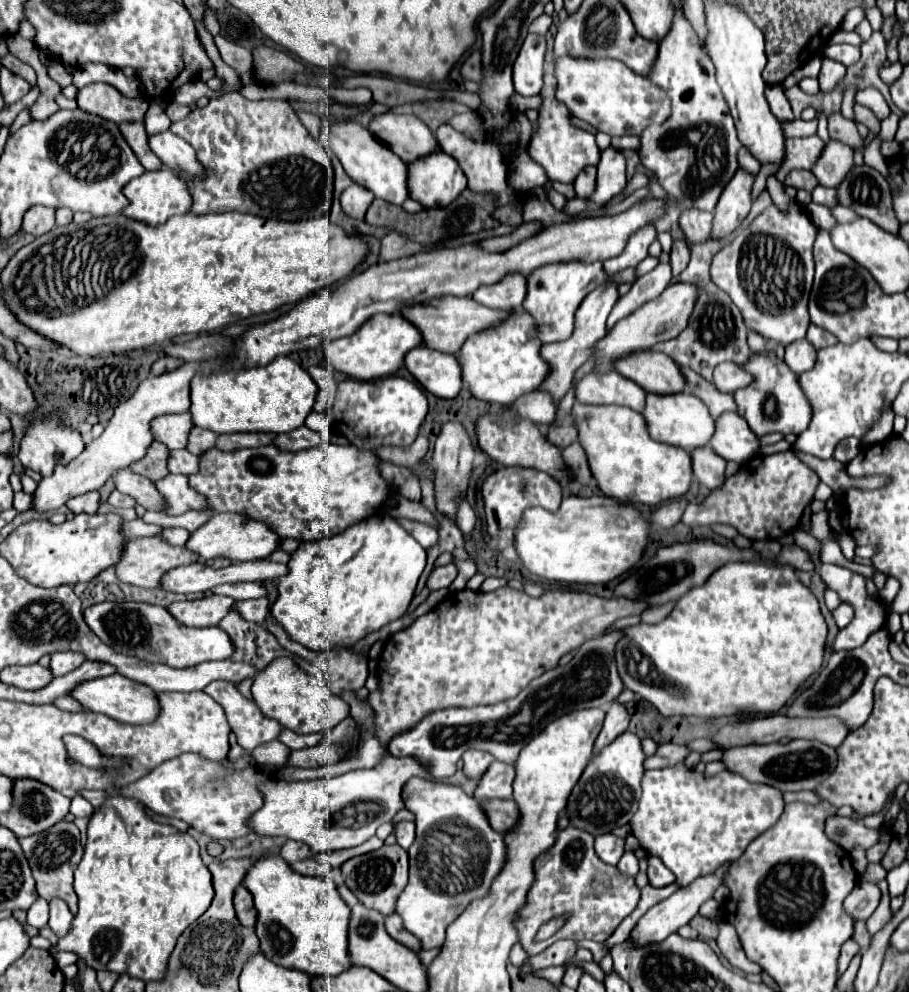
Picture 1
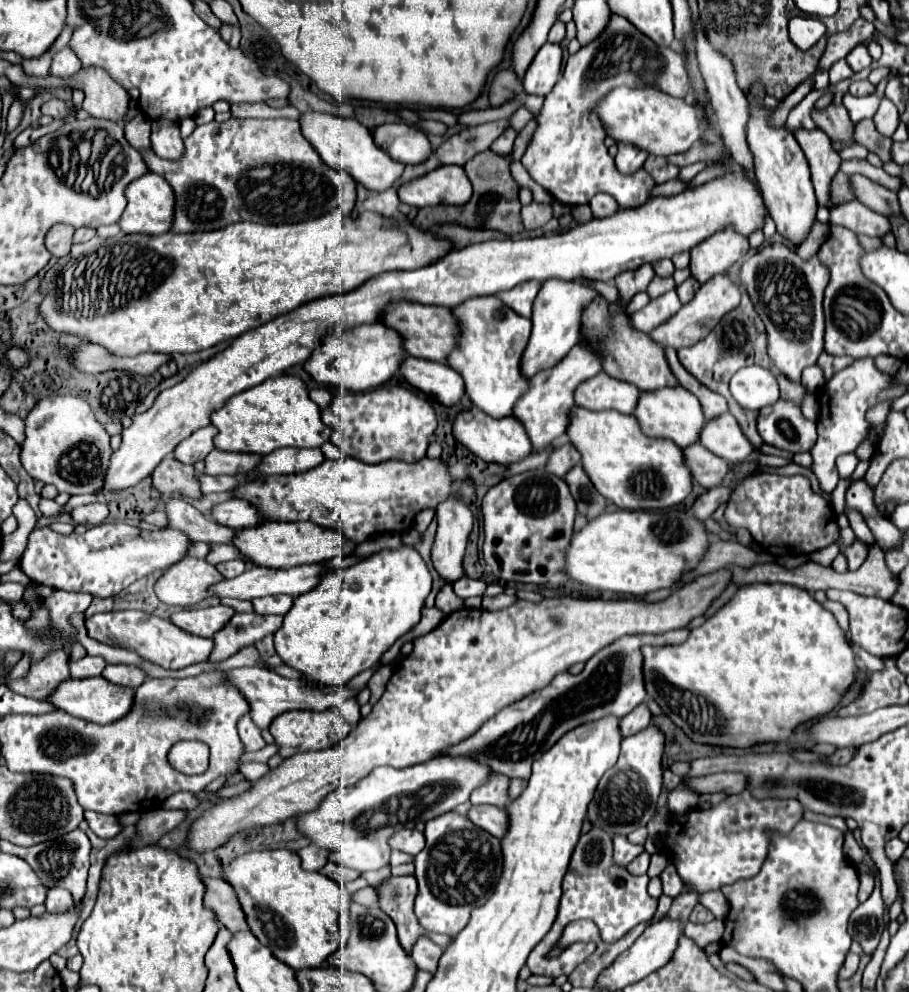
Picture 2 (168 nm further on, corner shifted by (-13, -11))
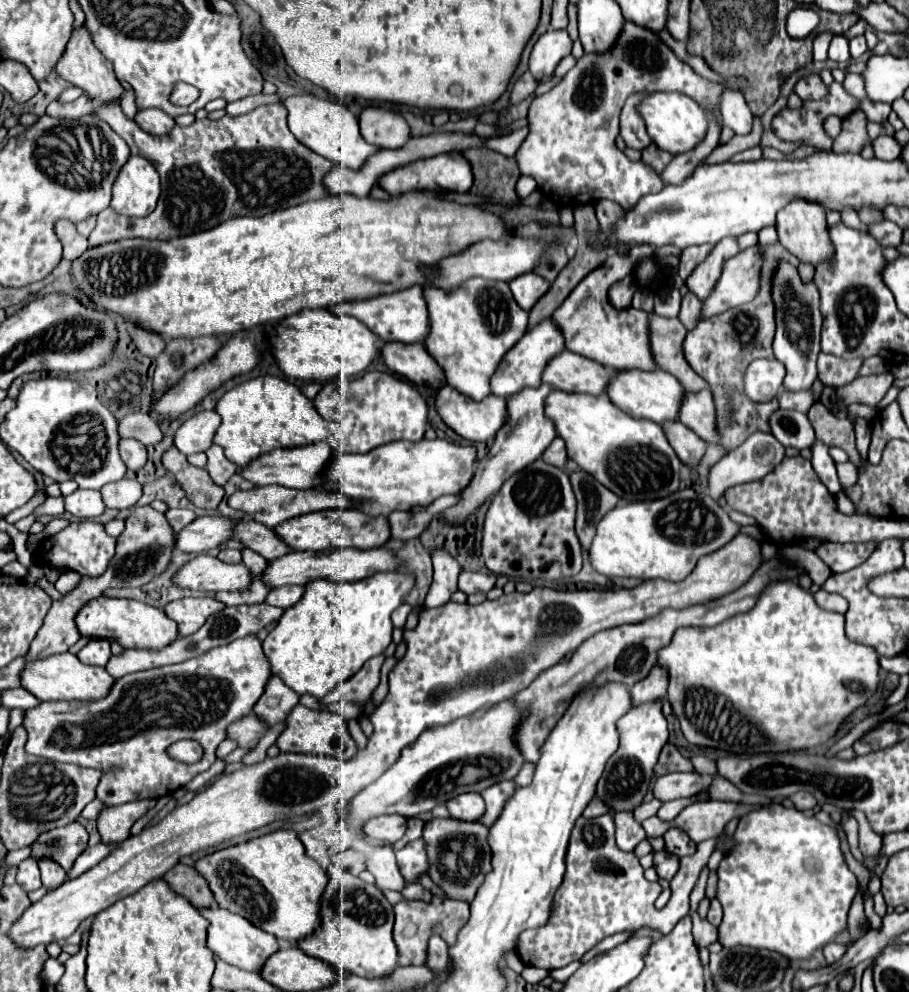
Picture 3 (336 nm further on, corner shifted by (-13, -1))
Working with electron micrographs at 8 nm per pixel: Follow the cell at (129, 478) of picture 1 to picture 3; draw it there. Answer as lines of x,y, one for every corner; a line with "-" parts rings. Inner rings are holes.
238,521
236,525
236,539
244,543
248,549
260,553
266,561
274,561
282,555
292,553
292,547
288,547
276,533
274,529
268,529
266,525
258,521

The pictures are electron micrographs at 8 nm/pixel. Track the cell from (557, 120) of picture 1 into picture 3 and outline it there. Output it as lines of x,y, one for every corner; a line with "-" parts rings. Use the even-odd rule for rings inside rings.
626,23
616,45
608,53
586,53
578,59
574,69
566,73
560,85
540,97
534,97
528,111
530,133
516,153
520,171
524,175
532,175
542,195
562,207
610,199
624,209
632,209
640,197
658,193
664,187
658,173
642,161
630,161
616,147
616,137
620,133
620,109
628,95
638,91
684,93
692,97
706,113
714,113
718,125
722,127
722,85
694,73
694,69
680,61
654,31

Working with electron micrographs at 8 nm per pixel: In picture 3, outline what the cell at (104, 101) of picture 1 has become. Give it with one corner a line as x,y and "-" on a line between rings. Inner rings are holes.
84,25
78,27
78,29
74,29
72,39
70,39
64,55
60,57
60,61
58,61
58,65
56,65
56,73
58,73
62,79
66,79
66,81
74,83
76,87
84,89
94,101
100,101
100,103
118,99
118,97
122,95
122,91
124,91
122,85
118,83
116,75
114,75
114,69
112,69
110,61
94,47
92,35
88,33
88,29
86,29

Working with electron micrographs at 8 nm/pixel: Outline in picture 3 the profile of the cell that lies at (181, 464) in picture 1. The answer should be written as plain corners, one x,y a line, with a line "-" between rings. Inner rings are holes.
322,441
322,443
314,443
314,445
306,445
306,447
296,447
296,449
276,449
272,453
268,453
266,457
258,457
254,459
246,469
240,469
242,477
246,477
248,481
252,481
256,487
262,485
282,485
282,487
292,487
292,489
310,489
320,485
320,469
324,469
324,465
328,465
328,461
332,461
332,447

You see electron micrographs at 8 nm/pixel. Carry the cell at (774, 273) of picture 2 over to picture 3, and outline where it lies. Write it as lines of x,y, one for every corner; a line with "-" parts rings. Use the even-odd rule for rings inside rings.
780,263
774,275
772,297
776,303
776,337
774,337
774,355
786,367
784,389
786,391
806,391
816,381
816,357
820,353
820,329
822,315
818,309
820,297
814,283
804,285
798,271
790,263

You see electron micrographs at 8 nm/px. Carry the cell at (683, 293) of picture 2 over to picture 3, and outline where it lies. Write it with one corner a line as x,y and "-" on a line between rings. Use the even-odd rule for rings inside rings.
688,293
688,295
682,299
682,309
680,309
678,319
682,321
682,325
684,325
688,331
692,331
692,329
698,325
698,321
702,319
702,317
700,317
700,307
702,307
702,303
698,301
698,297
696,297
694,293

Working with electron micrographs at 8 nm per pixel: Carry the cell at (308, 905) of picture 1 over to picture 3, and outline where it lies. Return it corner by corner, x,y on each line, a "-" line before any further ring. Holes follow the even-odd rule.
278,829
240,845
208,853
196,861
194,869
208,881
208,887
212,889
212,895
222,909
242,915
262,931
272,933
280,943
294,945
298,939
314,933
320,923
320,895
324,891
324,885
328,883
328,875
314,859
304,853
304,845
292,829

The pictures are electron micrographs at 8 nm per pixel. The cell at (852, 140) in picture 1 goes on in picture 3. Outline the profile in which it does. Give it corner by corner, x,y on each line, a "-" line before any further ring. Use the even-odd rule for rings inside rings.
810,73
794,85
794,93
800,99
820,99
820,97
826,97
828,91
826,91
826,85
822,83
822,79
816,73

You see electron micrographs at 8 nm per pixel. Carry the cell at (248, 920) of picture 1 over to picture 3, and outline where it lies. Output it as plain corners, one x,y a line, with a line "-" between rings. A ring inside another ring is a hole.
178,863
172,867
166,875
164,881
170,885
170,889
184,899
188,899
196,909
200,907
214,907
216,901
212,899
212,893
208,889
208,883
196,873
194,867
188,867
184,863

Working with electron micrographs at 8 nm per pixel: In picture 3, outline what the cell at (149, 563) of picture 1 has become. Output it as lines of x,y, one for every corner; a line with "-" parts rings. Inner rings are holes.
202,553
186,563
174,577
178,587
192,591
246,591
252,581
250,569
240,565
222,563
216,555

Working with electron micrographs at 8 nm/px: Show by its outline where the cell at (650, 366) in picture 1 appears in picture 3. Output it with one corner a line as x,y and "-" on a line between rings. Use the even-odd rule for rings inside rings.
634,245
628,255
608,253
606,263
594,269
588,277
584,277
576,285
576,289
552,315
552,319
560,325
560,331
564,333
564,347
568,351
584,355
592,361
602,363
604,367
612,367
618,371
620,369
644,369
644,371
656,369
656,363
650,351
650,341
648,341
648,313
634,307
616,311
608,303
608,287
612,287
616,281
622,281
626,275
630,275
634,261
642,257
650,257
650,255
654,255
654,249
648,249
648,245

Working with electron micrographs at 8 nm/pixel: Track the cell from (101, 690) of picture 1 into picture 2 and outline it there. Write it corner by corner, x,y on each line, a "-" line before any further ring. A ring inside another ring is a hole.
88,677
88,679
68,679
64,681
52,695
50,695
50,703
60,707
62,711
98,723
98,725
108,725
114,723
118,719
122,719
124,715
128,715
132,711
132,701
134,701
134,689
130,687
120,687
114,683
108,683
102,677

